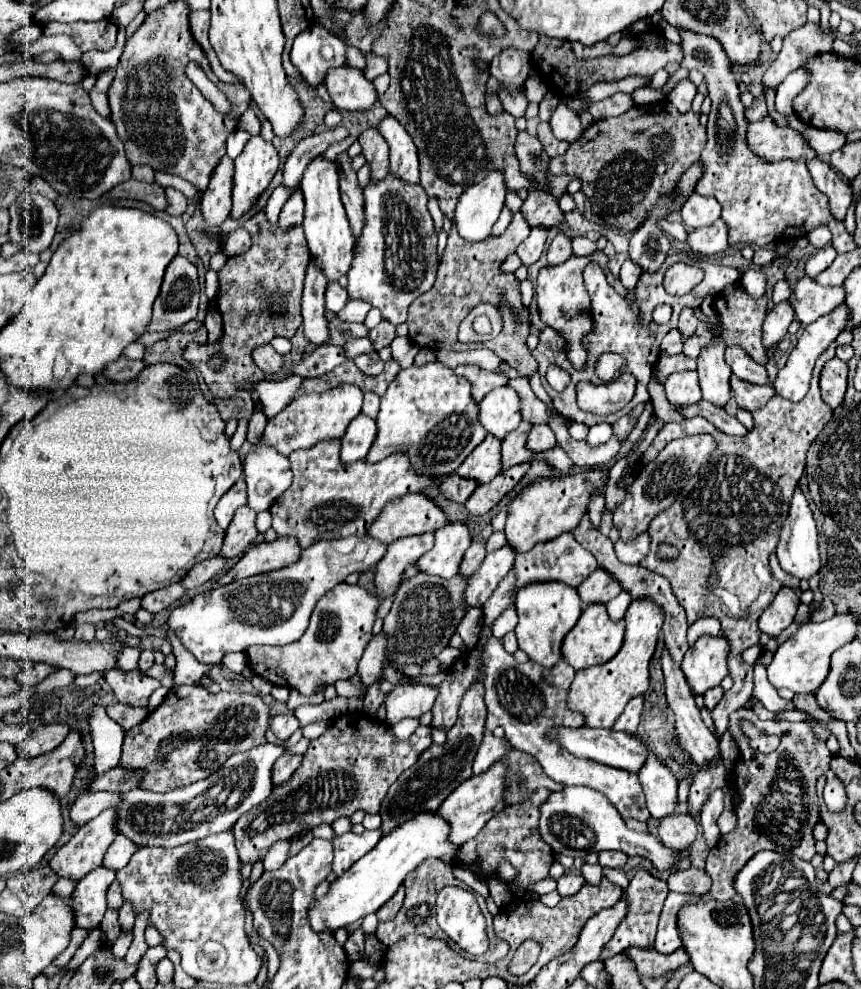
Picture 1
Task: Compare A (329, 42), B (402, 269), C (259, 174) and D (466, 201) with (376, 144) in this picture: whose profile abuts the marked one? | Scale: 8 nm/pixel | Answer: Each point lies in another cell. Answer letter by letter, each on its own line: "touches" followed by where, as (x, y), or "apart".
A: apart
B: touches (380, 178)
C: apart
D: apart

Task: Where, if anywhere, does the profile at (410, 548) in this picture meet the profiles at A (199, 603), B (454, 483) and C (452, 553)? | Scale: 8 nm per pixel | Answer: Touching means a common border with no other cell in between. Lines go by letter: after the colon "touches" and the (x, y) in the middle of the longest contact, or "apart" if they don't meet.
A: touches (383, 556)
B: apart
C: touches (428, 550)

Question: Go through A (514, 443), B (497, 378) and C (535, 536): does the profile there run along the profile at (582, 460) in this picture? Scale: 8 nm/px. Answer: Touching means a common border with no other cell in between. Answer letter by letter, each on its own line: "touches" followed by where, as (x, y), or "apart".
A: apart
B: apart
C: touches (599, 467)

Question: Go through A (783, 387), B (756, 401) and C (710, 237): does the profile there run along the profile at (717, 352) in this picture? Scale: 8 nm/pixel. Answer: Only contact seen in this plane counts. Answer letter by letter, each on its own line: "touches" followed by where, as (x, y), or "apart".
A: apart
B: touches (730, 386)
C: apart

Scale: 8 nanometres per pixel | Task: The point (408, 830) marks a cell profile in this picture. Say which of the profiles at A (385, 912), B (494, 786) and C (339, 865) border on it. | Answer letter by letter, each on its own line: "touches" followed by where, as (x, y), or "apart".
A: touches (388, 900)
B: touches (449, 827)
C: touches (361, 857)

